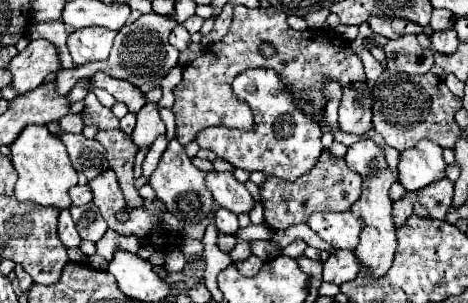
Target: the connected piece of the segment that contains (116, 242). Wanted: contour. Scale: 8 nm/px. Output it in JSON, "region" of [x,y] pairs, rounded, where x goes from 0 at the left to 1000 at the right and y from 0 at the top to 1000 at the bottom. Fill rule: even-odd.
{"region":[[[231,756],[222,769],[222,782],[205,802],[205,835],[214,848],[222,848],[226,861],[235,861],[235,848],[244,842],[248,822],[274,822],[282,835],[295,835],[299,822],[299,802],[295,802],[295,782],[282,782],[282,776],[256,776],[239,756]]]}

